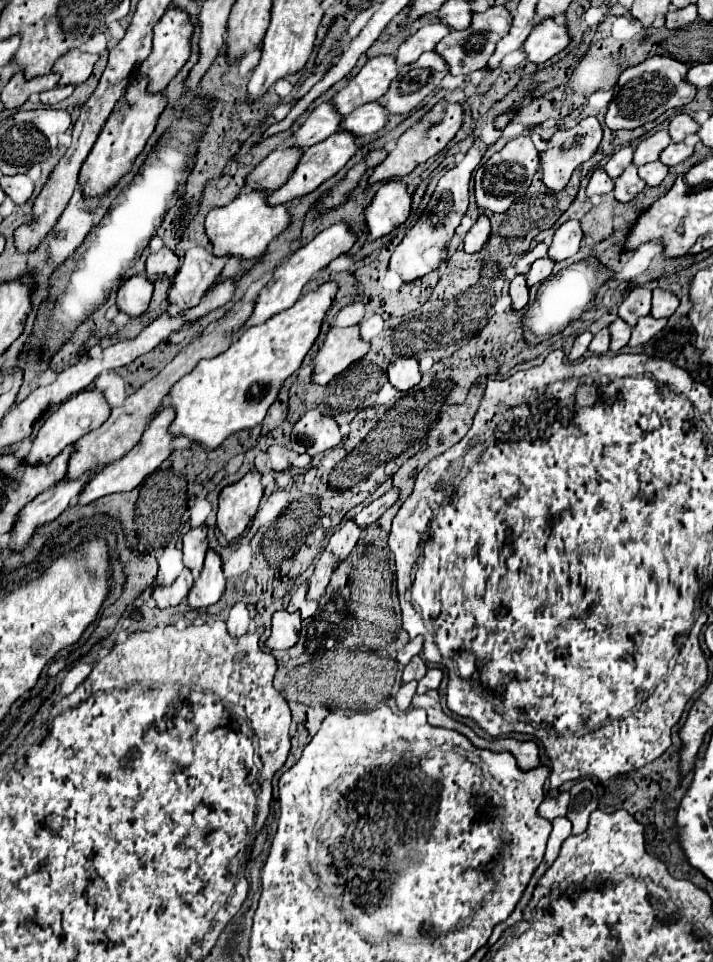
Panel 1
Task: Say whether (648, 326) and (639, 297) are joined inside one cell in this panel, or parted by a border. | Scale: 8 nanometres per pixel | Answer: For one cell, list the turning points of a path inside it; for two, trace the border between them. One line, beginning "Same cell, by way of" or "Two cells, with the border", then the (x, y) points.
Two cells, with the border (632, 327), (636, 326), (638, 320), (642, 316), (650, 314)

